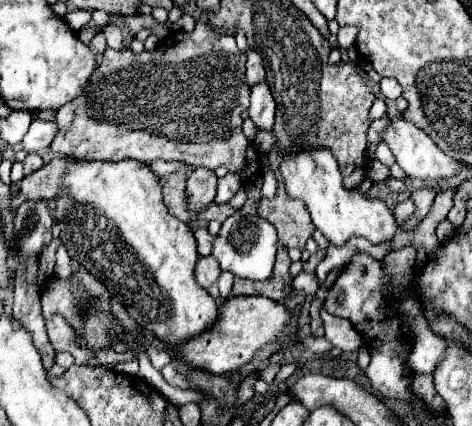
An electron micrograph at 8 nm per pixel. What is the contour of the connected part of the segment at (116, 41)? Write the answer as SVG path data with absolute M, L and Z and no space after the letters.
M107 25L107 27L103 27L103 33L105 33L105 37L107 37L107 45L111 47L111 49L115 49L115 51L121 51L121 47L123 47L123 35L121 35L121 29L117 27L117 25Z

